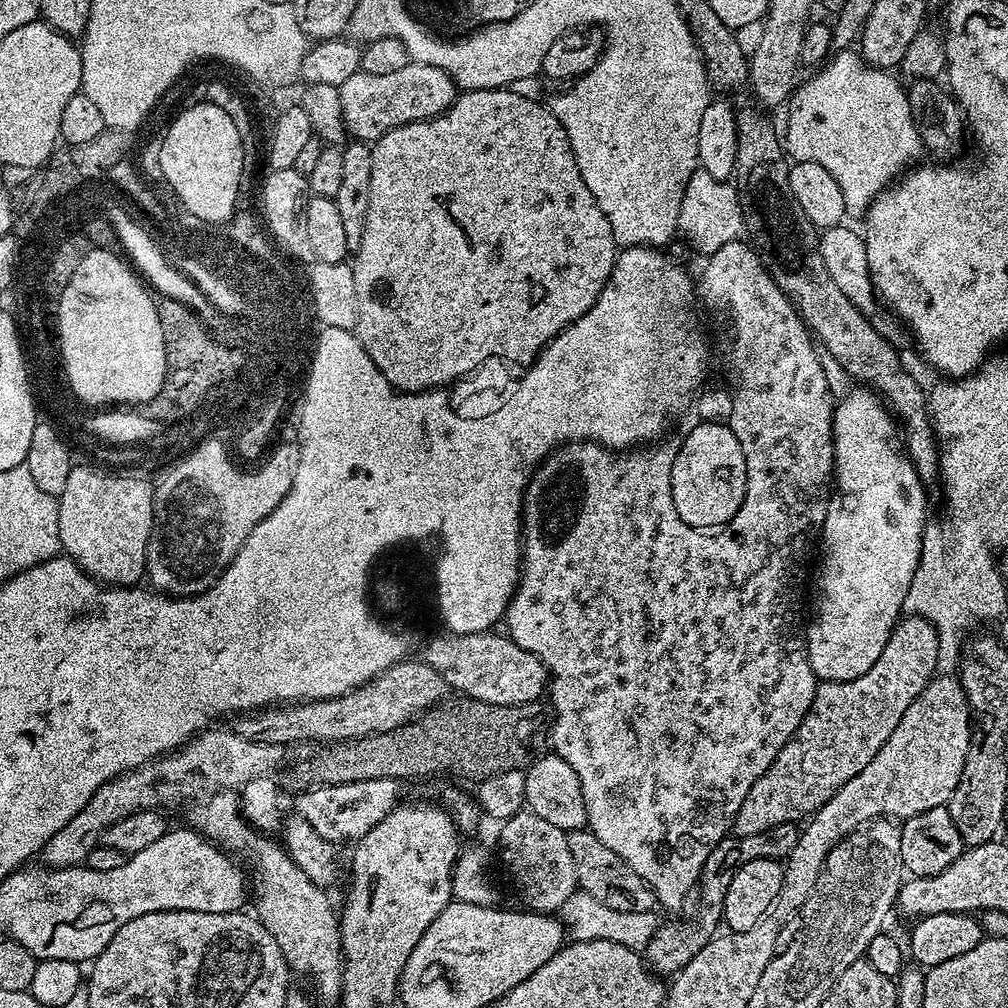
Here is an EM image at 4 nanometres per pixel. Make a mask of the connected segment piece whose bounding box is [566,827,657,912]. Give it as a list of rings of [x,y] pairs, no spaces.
[[[587,827],[567,835],[566,843],[574,858],[579,891],[590,894],[590,898],[598,898],[598,902],[602,902],[602,906],[610,906],[610,910],[650,912],[657,907],[652,887],[642,882],[642,878],[638,878],[638,874],[634,874],[634,870],[630,870],[630,866],[626,866],[626,862],[622,862],[618,854],[614,854],[614,850],[606,850],[606,846],[602,846],[602,842],[598,842],[596,835],[589,832]]]

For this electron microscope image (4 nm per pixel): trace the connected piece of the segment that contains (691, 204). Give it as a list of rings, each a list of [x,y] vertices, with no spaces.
[[[697,167],[683,190],[678,224],[679,233],[684,234],[706,256],[712,255],[727,242],[739,239],[744,232],[744,219],[735,185],[717,180],[704,168]]]

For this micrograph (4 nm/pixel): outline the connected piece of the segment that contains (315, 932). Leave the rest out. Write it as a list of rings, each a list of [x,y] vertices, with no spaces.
[[[235,791],[219,792],[216,796],[211,796],[203,802],[196,802],[191,805],[188,812],[187,823],[195,831],[199,832],[208,840],[211,840],[217,848],[229,853],[240,852],[241,861],[248,860],[247,867],[250,869],[250,896],[256,899],[255,919],[259,920],[261,926],[275,938],[278,942],[278,950],[286,958],[289,969],[293,973],[309,972],[312,975],[312,984],[316,987],[315,995],[321,1001],[335,1005],[340,999],[342,991],[342,953],[340,951],[340,921],[337,909],[332,909],[332,904],[328,901],[329,893],[325,889],[319,888],[290,857],[287,848],[276,844],[267,835],[261,834],[253,828],[242,815],[242,800]]]

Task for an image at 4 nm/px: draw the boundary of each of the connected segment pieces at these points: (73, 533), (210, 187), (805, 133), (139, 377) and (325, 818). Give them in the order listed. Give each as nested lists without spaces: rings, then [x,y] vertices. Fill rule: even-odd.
[[[74,466],[70,470],[70,478],[66,478],[68,489],[63,491],[58,498],[60,509],[58,510],[58,534],[60,535],[61,549],[67,554],[70,559],[76,563],[82,571],[88,573],[93,580],[104,586],[132,586],[137,582],[143,581],[146,576],[146,565],[144,562],[144,554],[148,550],[148,539],[152,533],[152,502],[154,499],[154,488],[152,484],[142,483],[139,481],[125,480],[122,475],[118,478],[113,476],[96,476],[90,466]]]
[[[191,108],[178,116],[171,121],[164,143],[166,179],[180,192],[190,211],[200,212],[207,220],[228,215],[237,185],[245,175],[240,165],[240,140],[232,120],[210,108]]]
[[[852,50],[835,53],[804,85],[791,95],[788,110],[788,133],[782,136],[786,152],[795,162],[818,162],[838,182],[842,189],[842,202],[846,202],[849,217],[863,217],[872,201],[889,187],[905,170],[917,163],[920,152],[925,151],[920,141],[920,131],[912,117],[905,85],[892,77],[891,71],[871,68],[864,63],[864,57]]]
[[[94,254],[85,260],[76,271],[76,281],[64,293],[62,300],[62,358],[68,363],[70,386],[76,387],[77,394],[84,396],[86,402],[90,403],[108,400],[143,401],[156,393],[156,389],[162,385],[162,377],[168,372],[167,354],[162,350],[160,323],[154,310],[153,297],[144,296],[146,288],[137,273],[130,270],[127,263],[120,264],[121,257],[117,256]]]
[[[367,780],[366,782],[346,782],[345,784],[321,784],[313,786],[295,797],[296,813],[299,819],[310,822],[322,838],[332,844],[343,845],[343,840],[361,840],[386,814],[396,808],[401,785],[394,780]]]

